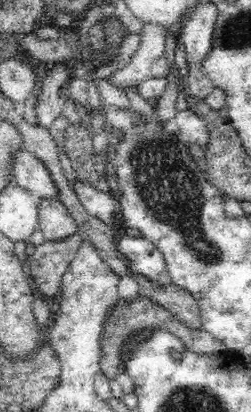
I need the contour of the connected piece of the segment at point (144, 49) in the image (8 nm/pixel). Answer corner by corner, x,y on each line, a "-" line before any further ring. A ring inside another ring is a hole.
143,23
141,43
131,61
122,69
106,77
117,89
137,87
141,81
156,78
163,79
167,74
166,34
168,28
154,23

